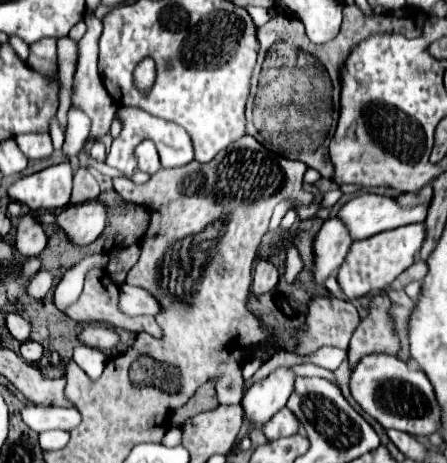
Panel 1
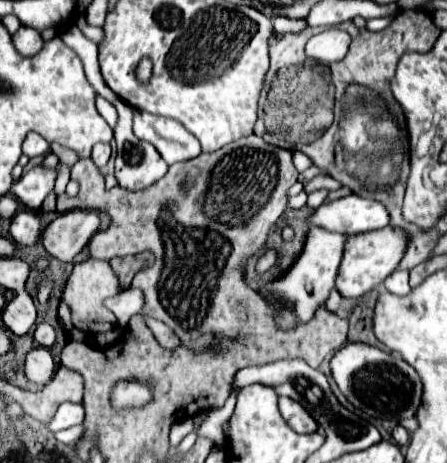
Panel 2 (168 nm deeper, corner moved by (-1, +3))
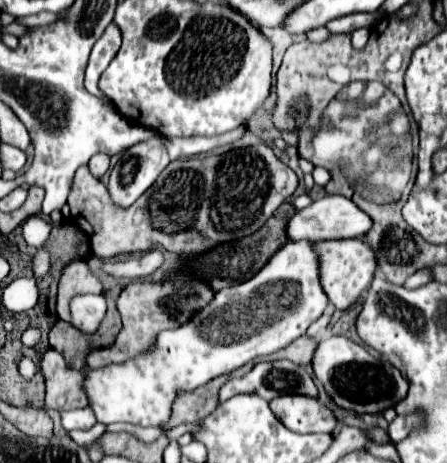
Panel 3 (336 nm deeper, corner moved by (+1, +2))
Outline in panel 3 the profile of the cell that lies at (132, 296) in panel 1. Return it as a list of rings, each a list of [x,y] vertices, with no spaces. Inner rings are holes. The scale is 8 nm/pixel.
[[[75,295],[69,303],[71,325],[83,333],[93,334],[101,324],[107,303],[103,295]]]

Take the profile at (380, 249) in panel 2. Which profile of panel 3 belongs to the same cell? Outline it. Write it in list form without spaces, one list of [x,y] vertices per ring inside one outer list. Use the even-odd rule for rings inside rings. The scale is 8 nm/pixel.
[[[339,239],[339,241],[321,241],[315,243],[317,255],[321,255],[321,287],[335,309],[343,311],[351,307],[359,295],[369,289],[373,273],[377,269],[377,261],[373,249],[363,239]]]

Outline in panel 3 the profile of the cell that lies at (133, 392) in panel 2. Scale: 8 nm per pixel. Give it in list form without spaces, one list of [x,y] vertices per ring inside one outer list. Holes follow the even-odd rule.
[[[289,241],[249,281],[217,291],[213,301],[197,311],[189,323],[177,329],[161,331],[155,337],[155,343],[149,347],[149,351],[143,351],[143,355],[127,359],[125,363],[111,363],[101,369],[89,369],[83,379],[83,391],[89,399],[89,407],[93,409],[97,421],[105,425],[121,421],[141,427],[163,427],[169,421],[171,405],[179,393],[193,391],[219,375],[229,375],[255,357],[265,357],[287,347],[297,337],[305,335],[307,327],[323,315],[327,305],[327,295],[319,283],[319,261],[317,253],[313,251],[313,243]]]

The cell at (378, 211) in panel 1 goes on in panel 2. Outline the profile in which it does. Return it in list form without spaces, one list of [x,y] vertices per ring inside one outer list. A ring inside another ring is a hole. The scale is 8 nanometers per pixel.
[[[349,194],[319,206],[309,218],[309,224],[351,236],[389,226],[389,212],[379,200]]]

